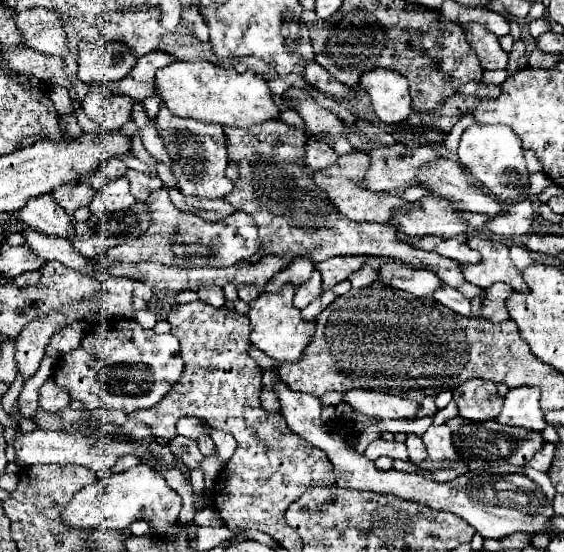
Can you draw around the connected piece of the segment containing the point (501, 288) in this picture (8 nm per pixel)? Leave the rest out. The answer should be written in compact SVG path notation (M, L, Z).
M494 283L492 287L486 289L484 301L482 301L482 317L492 321L492 323L502 323L508 319L506 313L506 297L510 297L512 289L502 283Z

